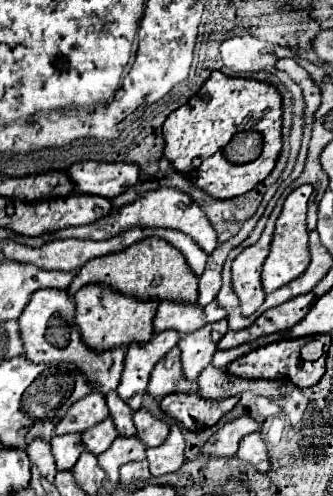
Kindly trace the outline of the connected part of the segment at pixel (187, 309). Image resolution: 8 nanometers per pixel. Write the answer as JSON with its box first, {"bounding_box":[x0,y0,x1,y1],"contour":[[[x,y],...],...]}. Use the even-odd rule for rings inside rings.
{"bounding_box":[154,300,226,336],"contour":[[[162,300],[154,318],[154,332],[158,334],[164,330],[176,330],[184,336],[186,332],[194,332],[204,324],[220,320],[224,316],[226,316],[224,310],[218,308],[216,304],[210,304],[208,308],[204,308],[198,302],[184,304],[184,302]]]}

